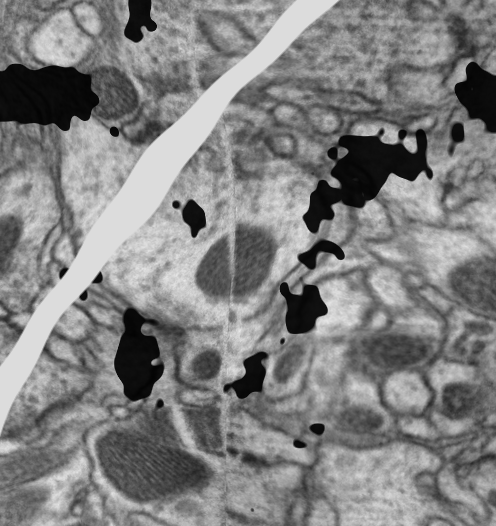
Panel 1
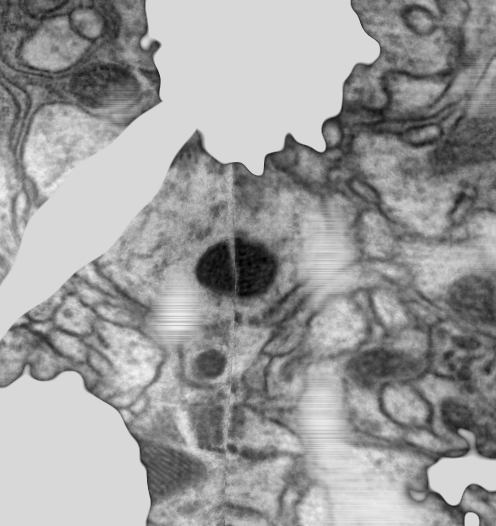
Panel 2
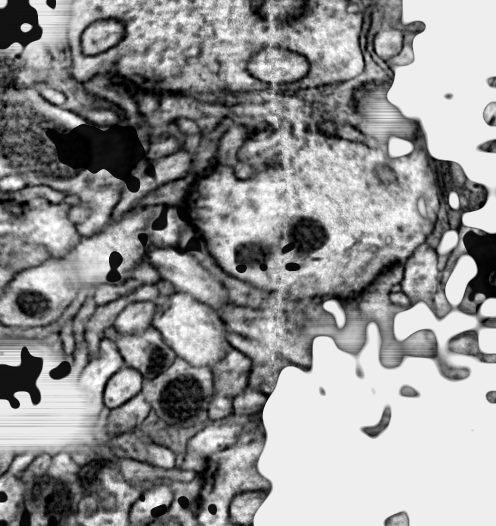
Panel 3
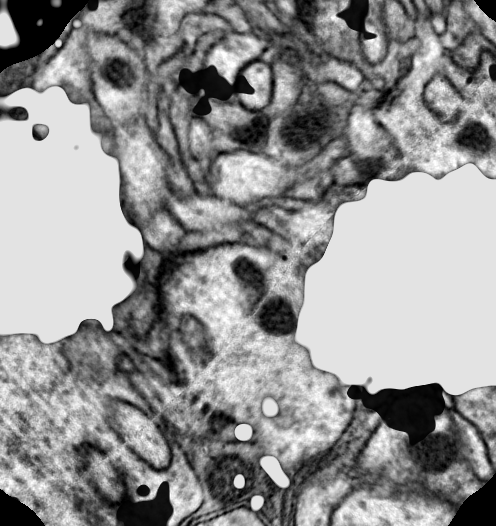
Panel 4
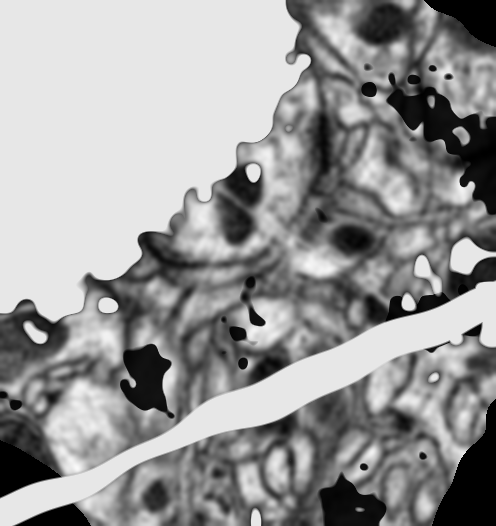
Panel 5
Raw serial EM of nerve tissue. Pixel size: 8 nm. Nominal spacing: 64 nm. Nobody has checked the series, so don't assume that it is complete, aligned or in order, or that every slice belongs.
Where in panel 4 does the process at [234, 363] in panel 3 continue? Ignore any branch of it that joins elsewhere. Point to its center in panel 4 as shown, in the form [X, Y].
[310, 184]

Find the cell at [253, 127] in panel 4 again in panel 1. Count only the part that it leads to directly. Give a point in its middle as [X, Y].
[414, 344]

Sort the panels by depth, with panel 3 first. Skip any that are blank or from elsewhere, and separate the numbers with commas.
3, 4, 5, 2, 1

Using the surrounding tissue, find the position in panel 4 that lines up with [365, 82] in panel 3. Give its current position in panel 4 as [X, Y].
[213, 490]

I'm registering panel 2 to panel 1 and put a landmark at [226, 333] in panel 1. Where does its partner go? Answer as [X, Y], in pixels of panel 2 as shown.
[232, 333]

